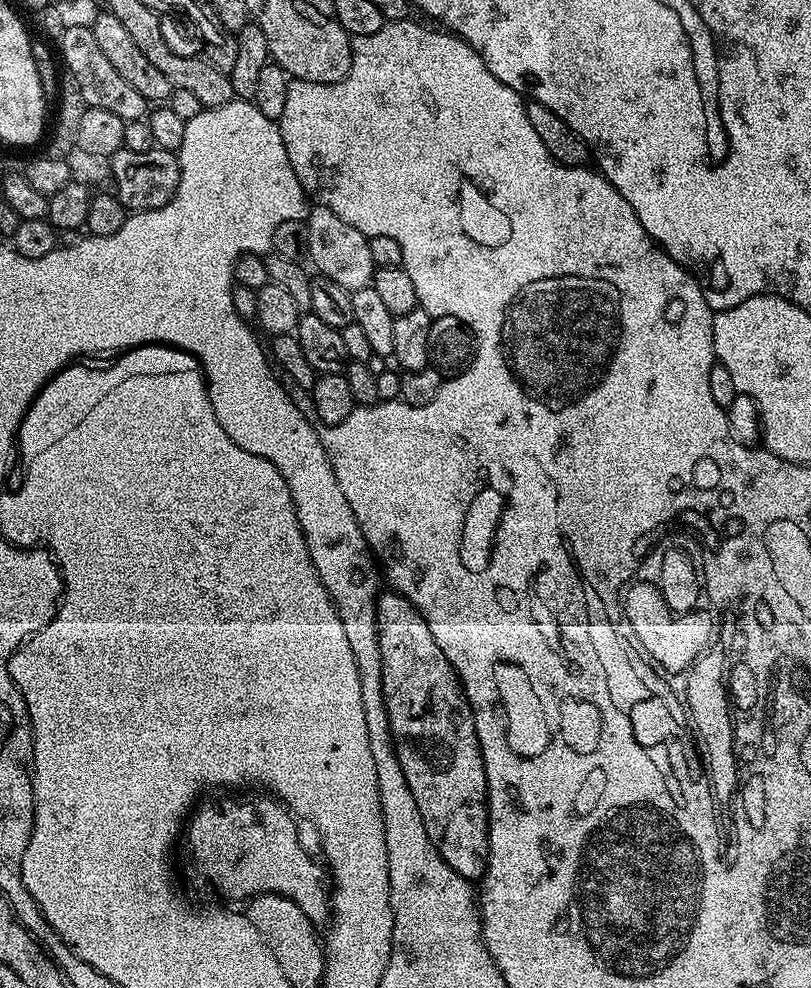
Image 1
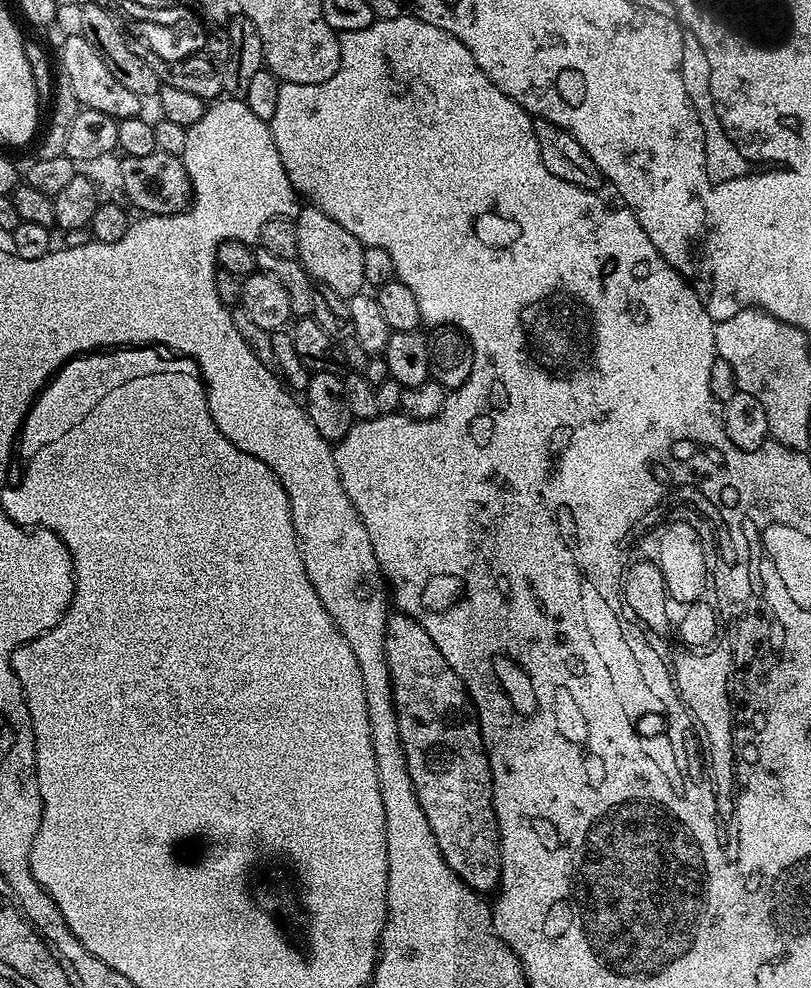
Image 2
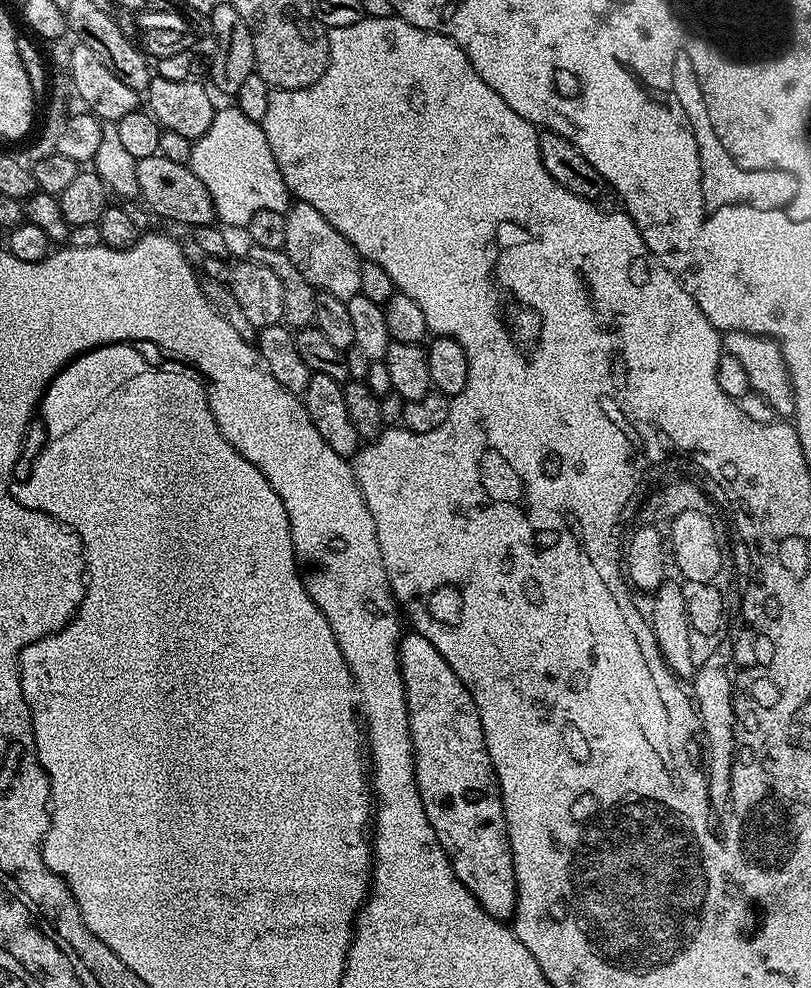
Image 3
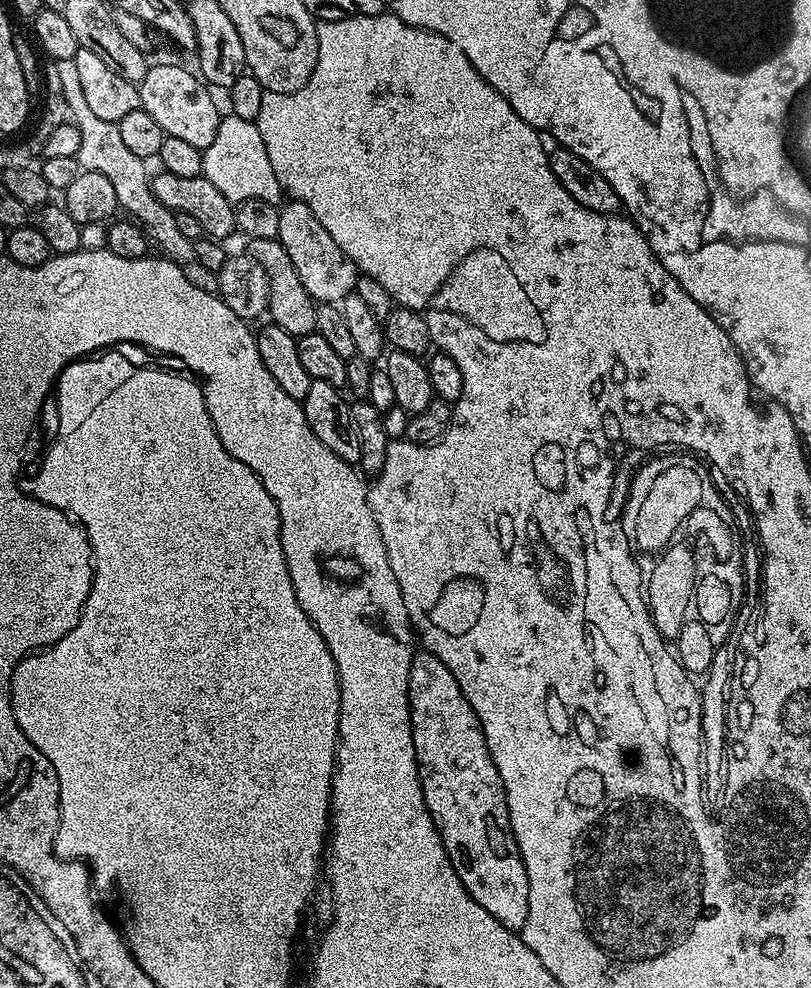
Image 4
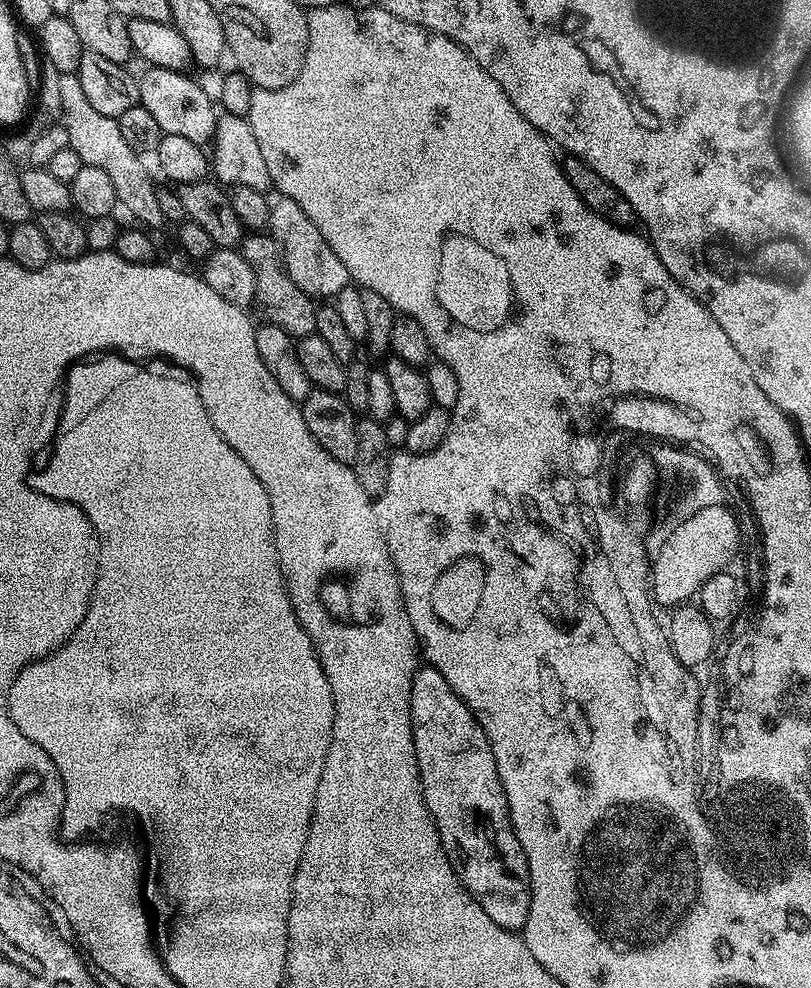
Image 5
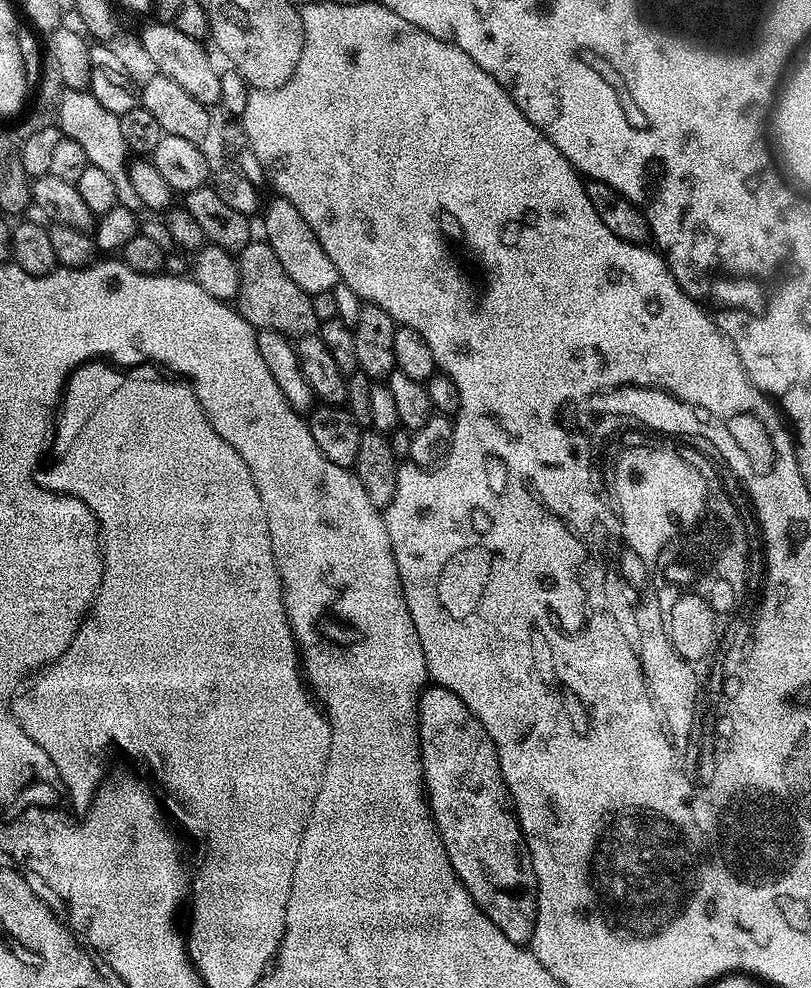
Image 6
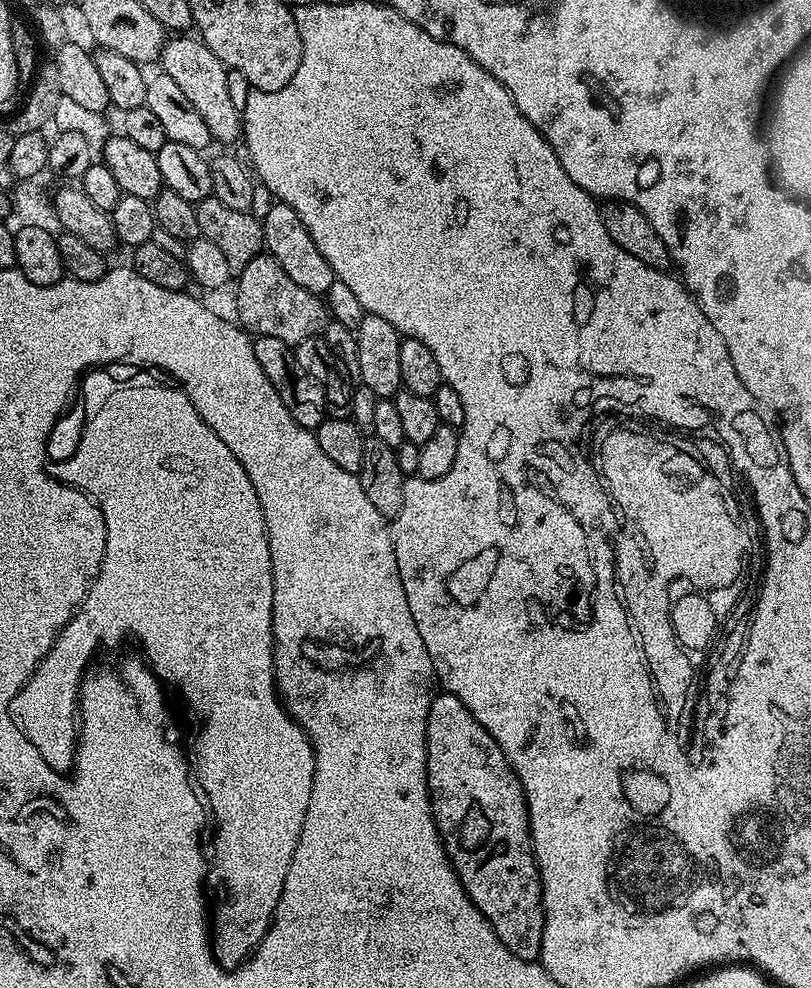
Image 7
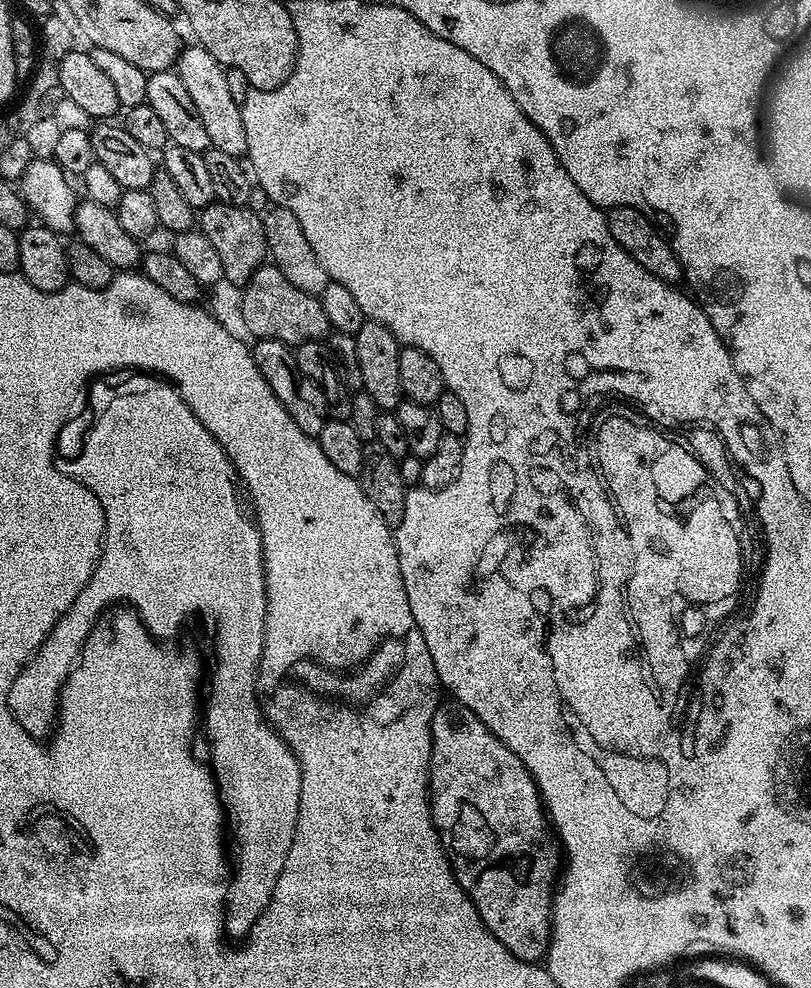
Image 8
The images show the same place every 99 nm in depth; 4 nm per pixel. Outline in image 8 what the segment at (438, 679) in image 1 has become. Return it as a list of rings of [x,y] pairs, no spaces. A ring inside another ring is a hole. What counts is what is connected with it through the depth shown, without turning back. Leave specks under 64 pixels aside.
[[[455,702],[441,703],[440,708],[432,719],[432,757],[428,767],[428,787],[430,789],[430,803],[432,805],[432,820],[436,824],[436,833],[440,835],[440,841],[444,844],[444,850],[448,853],[448,860],[452,864],[452,871],[456,873],[456,880],[464,888],[464,892],[472,899],[482,922],[514,954],[519,960],[529,962],[540,962],[544,957],[544,940],[549,940],[548,923],[551,918],[548,916],[548,901],[552,896],[552,888],[562,868],[562,848],[550,827],[550,819],[543,800],[540,797],[540,790],[536,785],[535,778],[526,770],[526,766],[502,741],[490,731],[485,724],[479,720],[466,706]]]

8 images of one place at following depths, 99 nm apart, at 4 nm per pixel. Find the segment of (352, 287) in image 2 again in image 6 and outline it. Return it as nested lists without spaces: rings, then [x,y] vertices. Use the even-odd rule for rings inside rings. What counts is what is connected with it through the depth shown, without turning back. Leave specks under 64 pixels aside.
[[[272,198],[269,204],[267,201],[262,212],[263,216],[263,239],[274,250],[278,262],[282,262],[282,270],[286,270],[286,274],[290,274],[290,279],[297,286],[302,286],[302,290],[307,296],[319,298],[323,292],[331,293],[340,283],[340,275],[338,270],[334,270],[334,262],[330,262],[326,250],[322,250],[322,242],[318,242],[318,238],[314,238],[314,230],[310,230],[310,226],[306,226],[306,218],[302,218],[302,214],[298,214],[298,209],[290,206],[288,200],[279,198]]]

